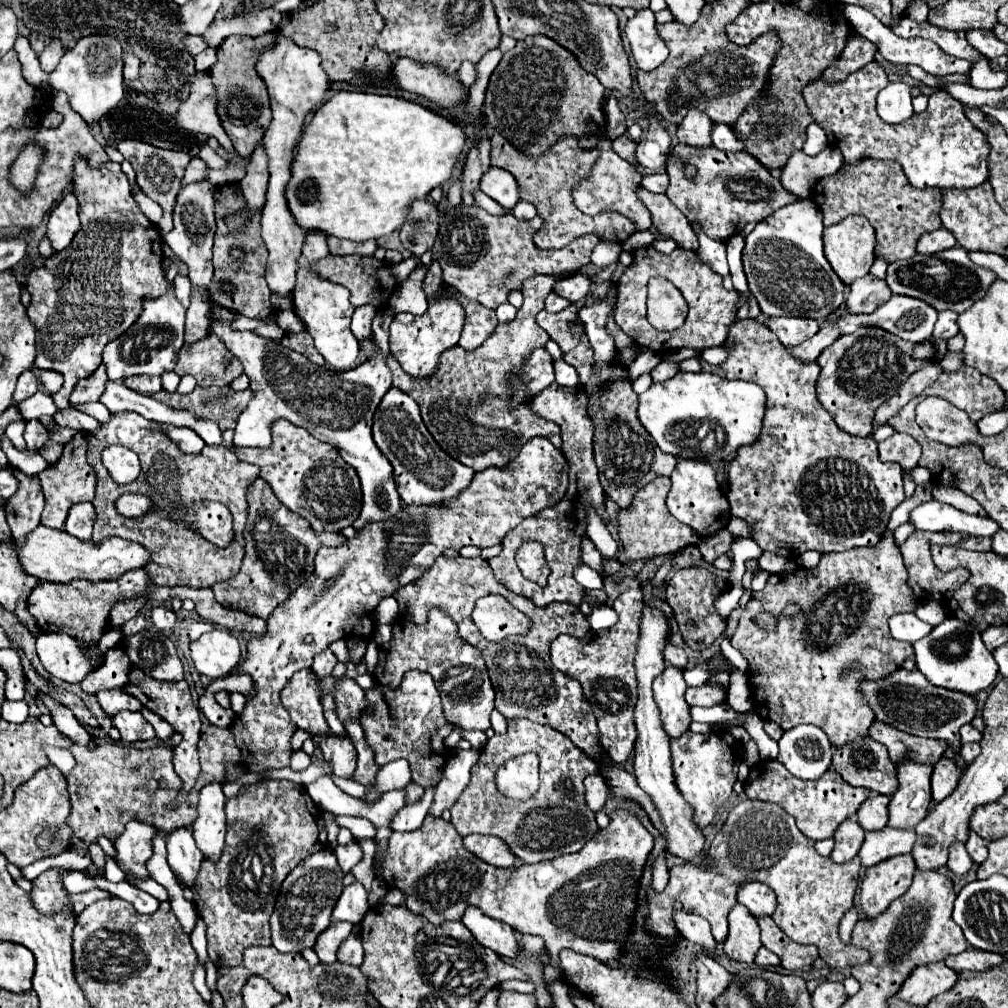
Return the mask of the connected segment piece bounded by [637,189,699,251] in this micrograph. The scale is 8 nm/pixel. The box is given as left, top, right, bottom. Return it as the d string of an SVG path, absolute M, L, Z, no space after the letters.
M639 189L637 195L645 203L645 207L651 211L653 227L659 229L659 233L673 237L677 245L683 249L697 251L699 243L687 217L669 201L667 195L655 195L655 193L649 193L647 189Z

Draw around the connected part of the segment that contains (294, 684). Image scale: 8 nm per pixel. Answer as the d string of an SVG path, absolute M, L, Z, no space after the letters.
M303 669L293 675L293 679L289 679L285 689L281 691L281 701L297 727L311 731L313 735L327 735L329 725L323 717L321 691L311 669Z

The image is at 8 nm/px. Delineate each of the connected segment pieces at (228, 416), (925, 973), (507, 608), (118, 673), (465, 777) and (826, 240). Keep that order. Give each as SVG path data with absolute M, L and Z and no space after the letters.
M195 387L187 395L159 391L153 395L153 399L167 403L173 409L195 411L197 417L211 419L221 427L221 431L225 431L235 427L239 413L251 401L251 391L247 389L233 393L231 387L225 387L223 391L217 387Z
M943 961L915 967L905 979L897 997L911 1005L927 1005L933 997L949 991L957 983L957 973Z
M501 595L481 597L475 605L473 621L487 641L501 641L507 635L529 631L529 619L513 609Z
M117 645L105 653L105 663L81 681L81 689L89 695L95 695L101 689L123 687L127 683L129 667L131 667L129 657L125 655L123 647Z
M457 749L453 751L453 755L449 755L449 763L445 765L445 777L441 777L433 807L429 809L431 815L439 817L443 809L449 809L455 803L455 799L459 799L461 791L465 791L465 787L469 785L469 771L477 763L477 759L479 759L477 749L469 751Z
M849 215L845 221L825 227L823 231L823 245L825 245L825 257L831 263L833 271L837 273L837 277L845 283L851 285L855 279L865 277L875 261L873 255L873 247L875 247L875 231L871 227L871 223L861 217L861 215Z

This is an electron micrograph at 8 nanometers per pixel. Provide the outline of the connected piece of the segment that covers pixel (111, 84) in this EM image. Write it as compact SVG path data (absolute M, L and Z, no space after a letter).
M89 35L79 39L73 49L67 49L57 69L49 75L49 85L69 95L71 107L91 125L101 121L123 99L123 59L121 43L111 35Z

